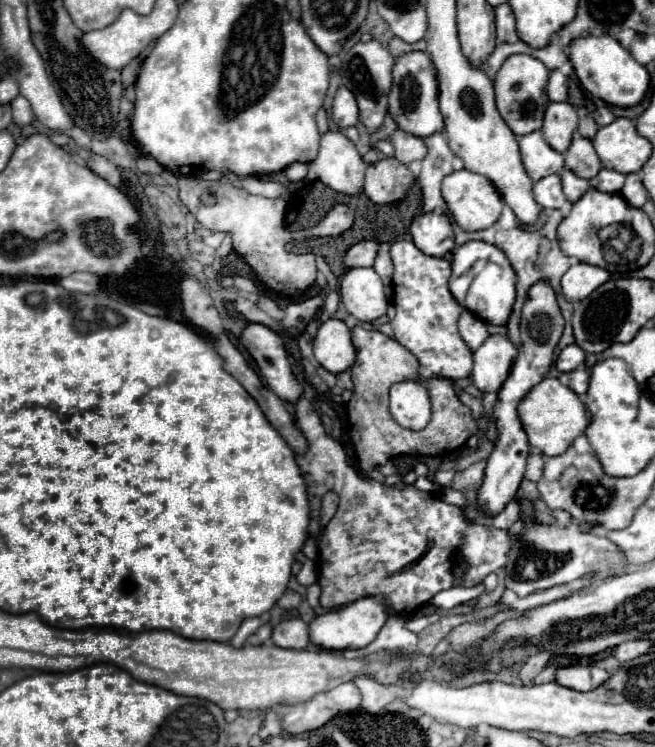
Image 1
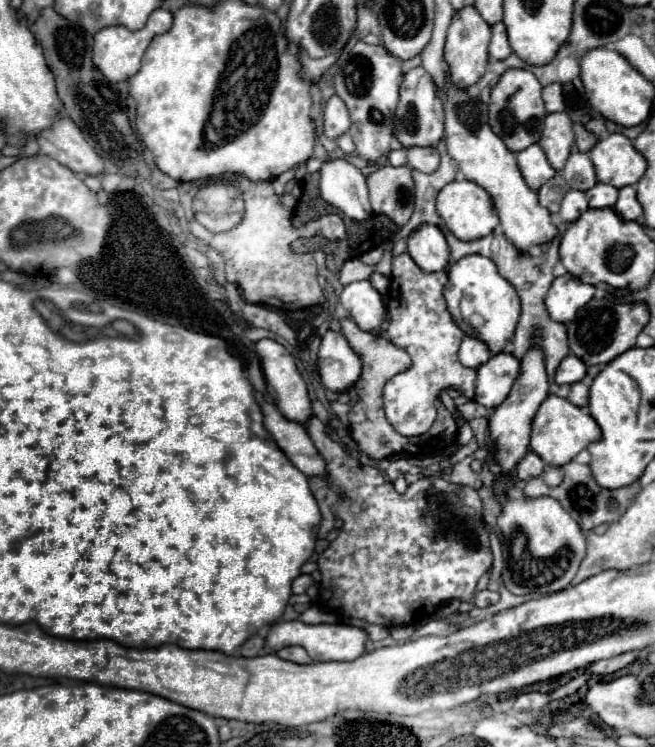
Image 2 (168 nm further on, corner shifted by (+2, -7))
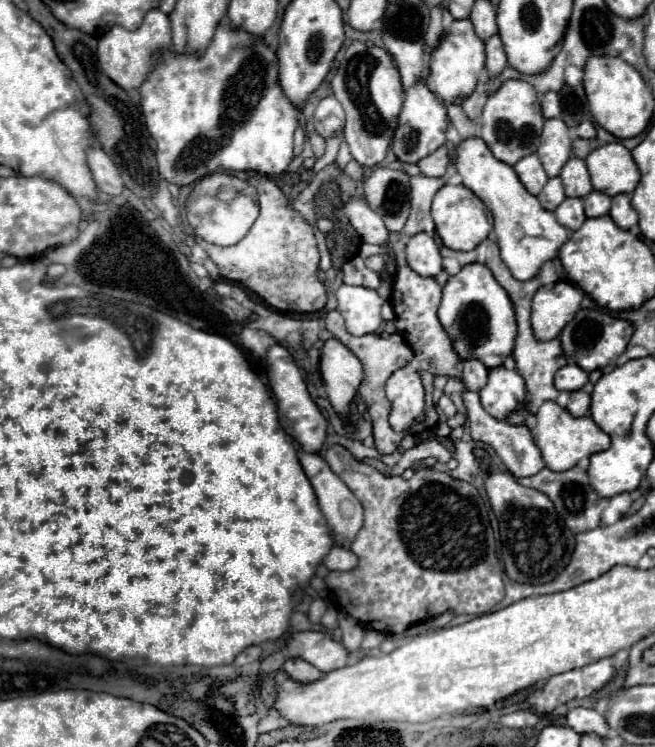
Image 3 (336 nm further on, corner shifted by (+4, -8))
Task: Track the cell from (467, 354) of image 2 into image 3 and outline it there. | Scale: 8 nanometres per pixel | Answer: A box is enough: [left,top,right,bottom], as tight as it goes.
[463,358,487,392]

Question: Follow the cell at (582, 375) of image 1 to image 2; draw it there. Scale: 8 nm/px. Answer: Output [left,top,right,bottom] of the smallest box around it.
[567,383,589,407]

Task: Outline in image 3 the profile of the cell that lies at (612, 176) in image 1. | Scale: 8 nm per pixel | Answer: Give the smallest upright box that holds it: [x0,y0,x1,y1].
[583,190,611,218]

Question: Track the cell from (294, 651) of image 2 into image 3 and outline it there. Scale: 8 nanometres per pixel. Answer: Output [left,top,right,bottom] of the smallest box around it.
[283,658,321,682]

